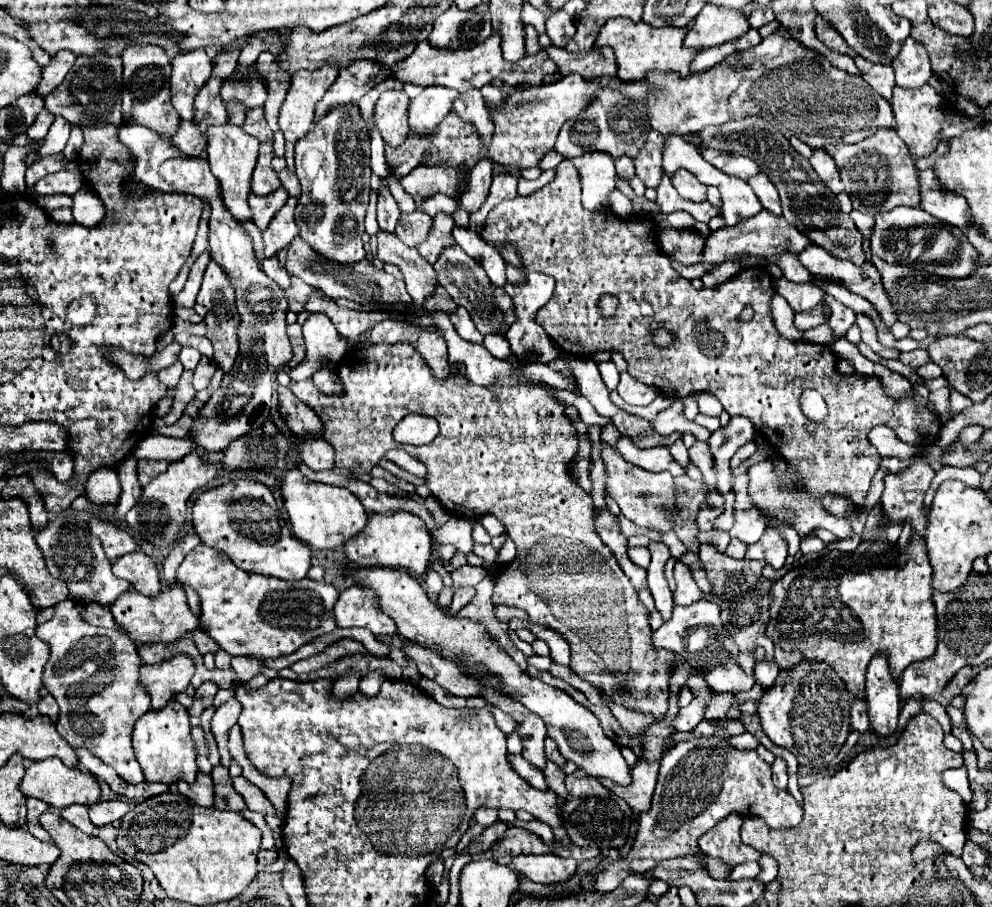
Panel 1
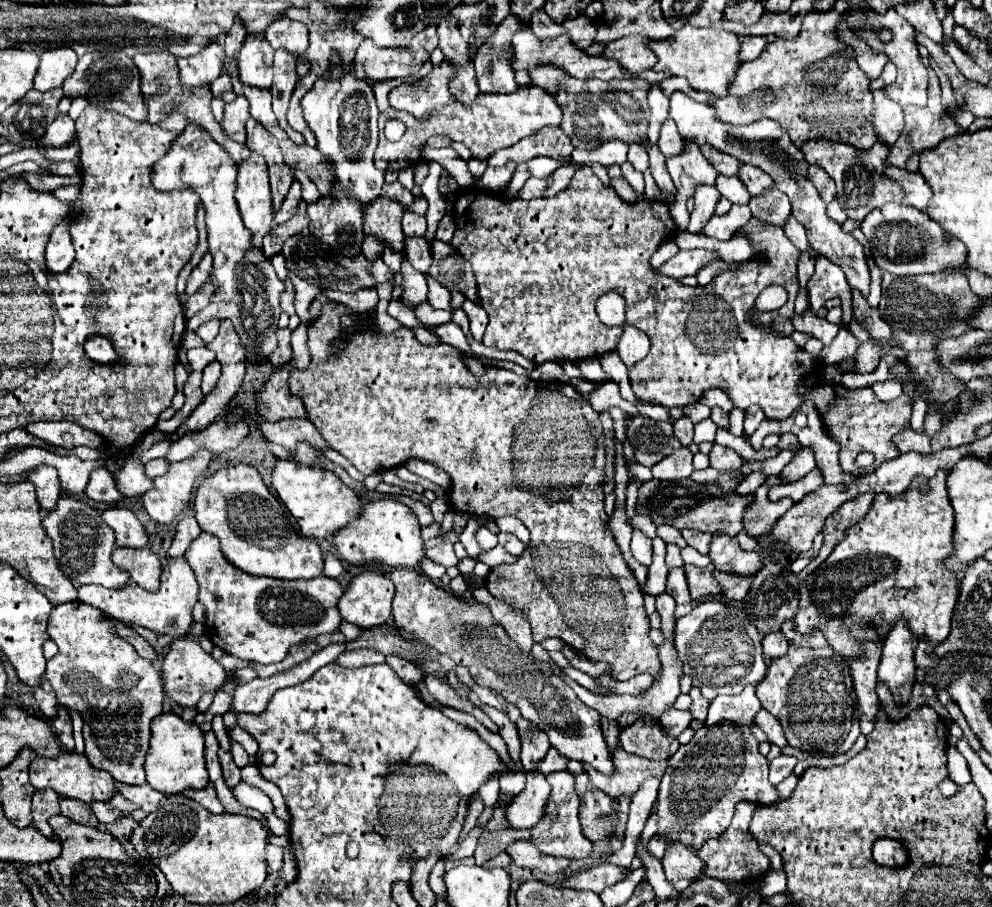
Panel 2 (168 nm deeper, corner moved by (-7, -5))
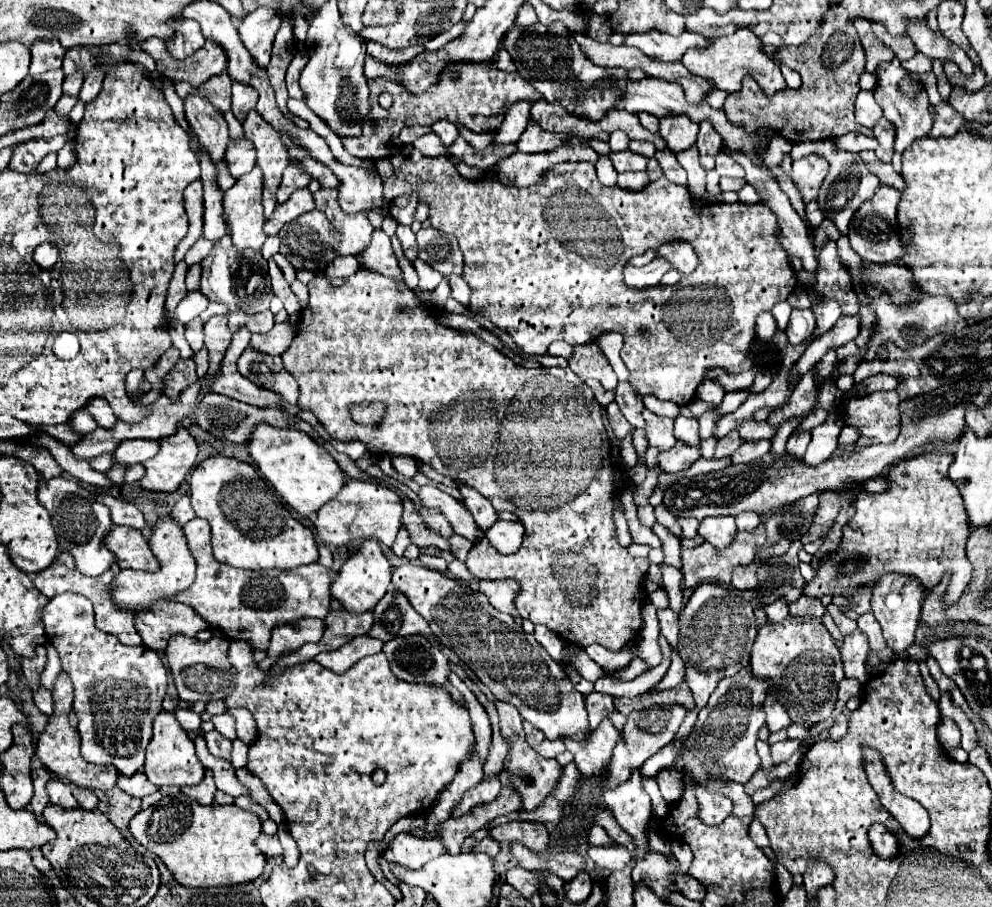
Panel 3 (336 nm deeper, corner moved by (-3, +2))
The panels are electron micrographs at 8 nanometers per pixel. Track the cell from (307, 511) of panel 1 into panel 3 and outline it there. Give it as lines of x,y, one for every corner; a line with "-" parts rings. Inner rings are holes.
259,423
255,425
253,437
247,443
247,451
257,469
263,473
261,477
303,517
315,515
319,507
337,497
339,489
343,487
345,473
339,469
327,449
317,445
307,433
295,429
275,429
269,423

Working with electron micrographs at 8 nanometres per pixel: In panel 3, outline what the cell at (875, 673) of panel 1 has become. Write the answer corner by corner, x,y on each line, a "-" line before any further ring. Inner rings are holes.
887,573
887,577
881,577
879,585
875,585
873,597
871,597
871,609
873,609
875,619
883,627
883,637
887,639
889,649
893,649
895,653
907,651
907,647
913,643
915,629
917,629
917,623
921,619
923,599
925,599
923,587
919,585
919,581
915,581
915,577

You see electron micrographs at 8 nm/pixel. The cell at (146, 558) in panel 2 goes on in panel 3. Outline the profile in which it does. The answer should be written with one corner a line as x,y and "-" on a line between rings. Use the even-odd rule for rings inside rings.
113,525
105,537
107,549
115,555
115,563
121,569
137,569
137,571
157,571
159,561
149,549
147,539
141,531

